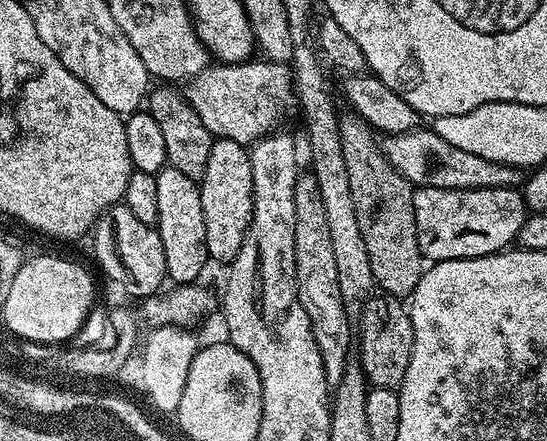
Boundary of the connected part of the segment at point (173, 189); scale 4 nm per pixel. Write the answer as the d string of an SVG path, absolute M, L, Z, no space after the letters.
M172 168L156 174L160 219L156 226L160 243L164 243L166 276L174 285L192 285L208 266L208 243L204 239L204 207L200 207L199 182L188 179Z

